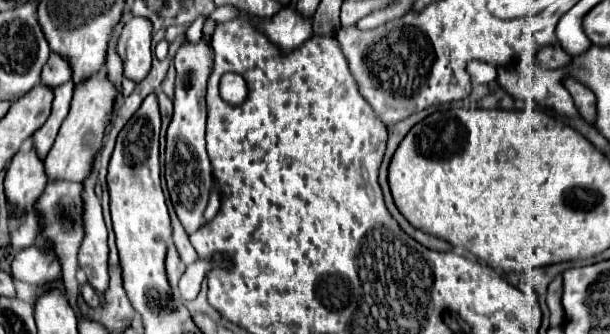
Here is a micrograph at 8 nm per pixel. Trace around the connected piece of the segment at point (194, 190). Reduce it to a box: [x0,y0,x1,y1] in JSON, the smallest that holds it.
[165,38,213,234]

